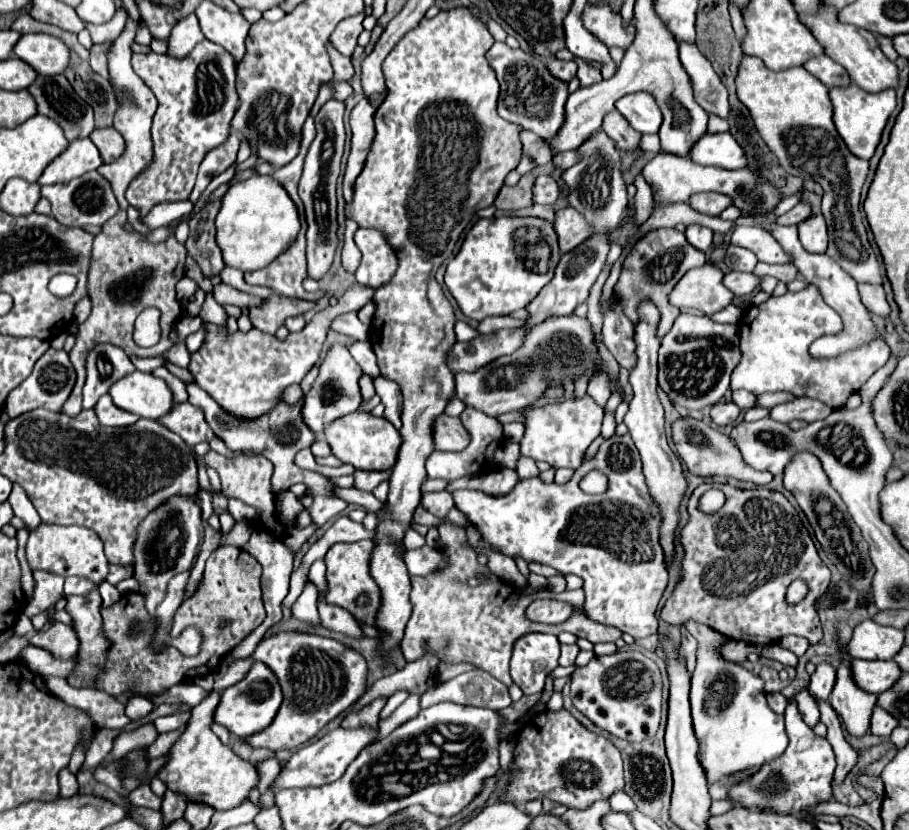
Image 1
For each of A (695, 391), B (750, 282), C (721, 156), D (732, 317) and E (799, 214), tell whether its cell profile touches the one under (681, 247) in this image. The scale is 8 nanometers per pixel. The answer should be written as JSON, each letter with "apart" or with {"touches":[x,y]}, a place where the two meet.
{"A":{"touches":[671,326]},"B":"apart","C":"apart","D":"apart","E":"apart"}

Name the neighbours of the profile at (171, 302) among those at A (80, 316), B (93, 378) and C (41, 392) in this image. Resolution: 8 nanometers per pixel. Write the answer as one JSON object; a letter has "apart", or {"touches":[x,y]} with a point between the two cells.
{"A":{"touches":[91,310]},"B":{"touches":[86,367]},"C":{"touches":[75,379]}}

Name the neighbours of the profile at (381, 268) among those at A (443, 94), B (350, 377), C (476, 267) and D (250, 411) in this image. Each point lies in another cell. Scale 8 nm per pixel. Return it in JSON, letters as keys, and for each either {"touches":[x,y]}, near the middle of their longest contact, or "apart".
{"A":{"touches":[390,246]},"B":"apart","C":"apart","D":{"touches":[365,285]}}

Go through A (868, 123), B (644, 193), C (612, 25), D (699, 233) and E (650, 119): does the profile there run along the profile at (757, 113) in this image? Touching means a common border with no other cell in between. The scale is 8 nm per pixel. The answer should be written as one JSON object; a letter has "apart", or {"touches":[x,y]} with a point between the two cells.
{"A":{"touches":[839,133]},"B":"apart","C":"apart","D":"apart","E":"apart"}

